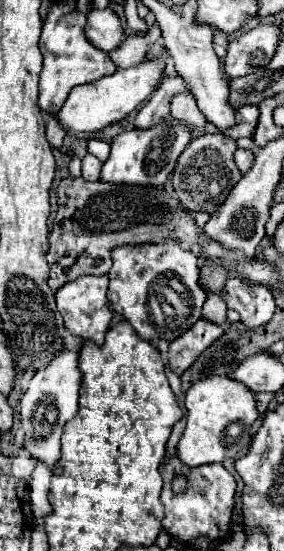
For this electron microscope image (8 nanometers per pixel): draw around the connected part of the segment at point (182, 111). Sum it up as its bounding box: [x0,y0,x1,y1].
[170,92,208,132]

